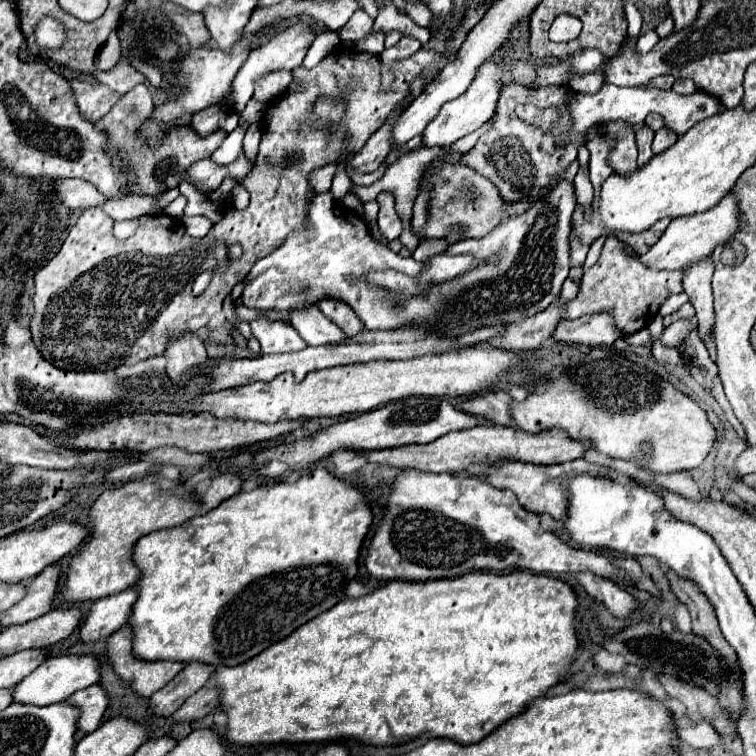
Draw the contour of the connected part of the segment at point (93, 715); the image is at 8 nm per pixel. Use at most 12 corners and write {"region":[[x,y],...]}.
{"region":[[99,685],[75,691],[69,705],[79,709],[77,731],[91,733],[107,707]]}

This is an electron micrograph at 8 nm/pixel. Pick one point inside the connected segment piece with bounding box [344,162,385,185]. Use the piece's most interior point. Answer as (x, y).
(359, 179)

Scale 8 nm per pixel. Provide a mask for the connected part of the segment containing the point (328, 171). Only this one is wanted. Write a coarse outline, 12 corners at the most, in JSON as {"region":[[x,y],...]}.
{"region":[[337,165],[316,169],[309,175],[315,192],[330,190]]}

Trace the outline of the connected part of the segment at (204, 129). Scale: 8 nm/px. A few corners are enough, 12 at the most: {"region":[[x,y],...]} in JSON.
{"region":[[213,105],[191,119],[199,137],[233,131],[239,115]]}

